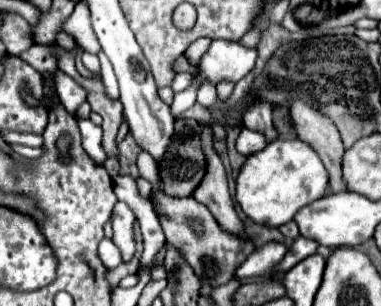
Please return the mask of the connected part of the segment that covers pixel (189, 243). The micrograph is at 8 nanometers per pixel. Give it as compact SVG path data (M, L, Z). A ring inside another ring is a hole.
M156 190L156 192L150 194L150 202L154 204L158 220L160 220L162 228L164 228L164 232L166 232L166 242L170 246L174 246L186 258L186 262L194 268L196 276L204 284L210 284L212 288L232 280L234 278L234 270L254 252L254 246L246 246L246 242L238 242L238 238L234 238L232 234L222 232L218 222L214 222L214 216L210 214L210 210L206 210L206 206L196 202L192 196L174 198L174 196L164 194L164 190ZM192 218L198 218L202 222L202 226L204 226L204 234L202 236L198 236L190 228L190 220Z

